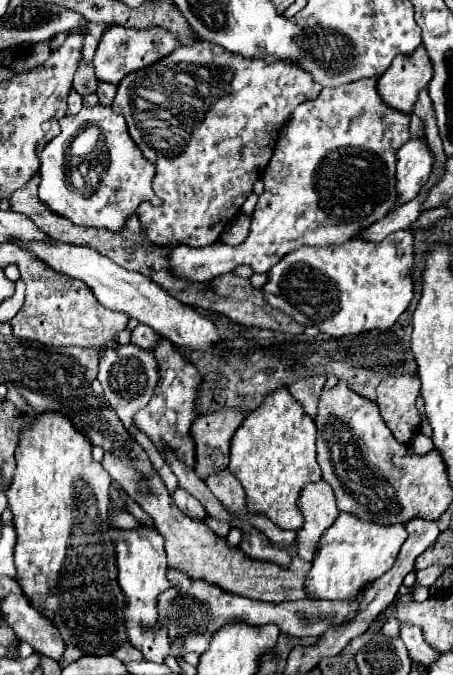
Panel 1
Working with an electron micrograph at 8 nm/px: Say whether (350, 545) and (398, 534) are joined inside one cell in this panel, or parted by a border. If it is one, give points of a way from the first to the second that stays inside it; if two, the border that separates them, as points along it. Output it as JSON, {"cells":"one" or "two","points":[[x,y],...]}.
{"cells":"one","points":[[369,552],[379,544]]}

